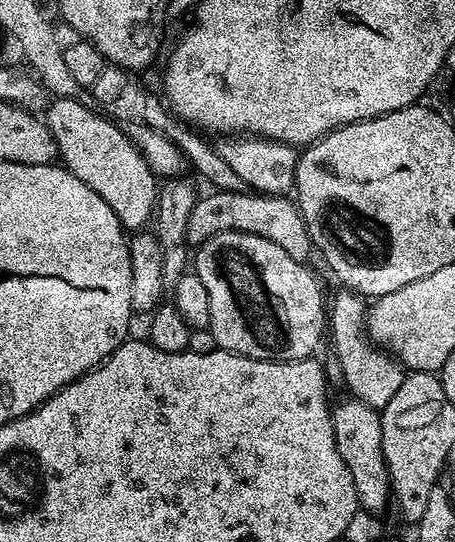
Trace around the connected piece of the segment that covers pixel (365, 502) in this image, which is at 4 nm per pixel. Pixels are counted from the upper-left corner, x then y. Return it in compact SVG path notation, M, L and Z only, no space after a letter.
M353 397L345 400L345 403L335 404L332 407L336 451L342 457L342 461L346 461L346 469L350 469L350 477L354 477L357 504L365 511L380 513L380 510L390 503L388 470L380 448L382 445L380 411Z

